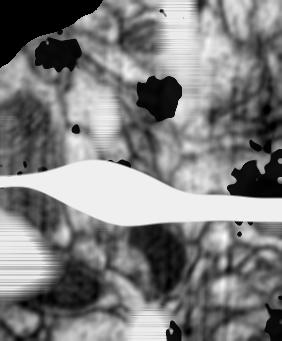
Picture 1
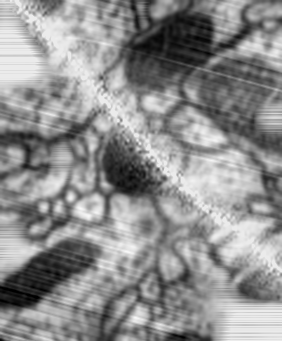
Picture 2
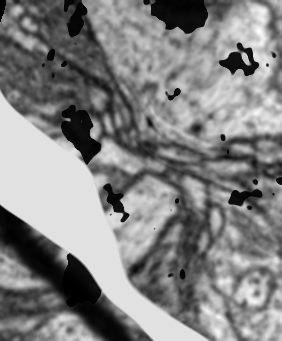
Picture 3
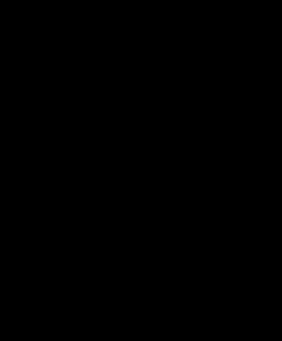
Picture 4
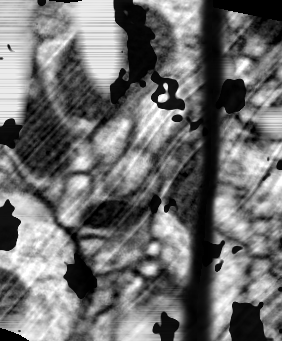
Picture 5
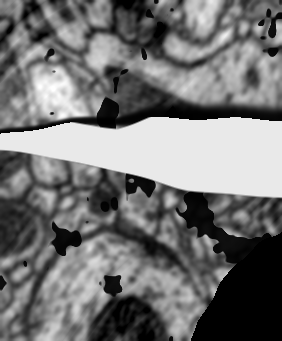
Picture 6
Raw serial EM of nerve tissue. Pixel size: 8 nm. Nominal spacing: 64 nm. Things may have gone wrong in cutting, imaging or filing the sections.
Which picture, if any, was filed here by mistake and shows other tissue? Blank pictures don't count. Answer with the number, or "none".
3

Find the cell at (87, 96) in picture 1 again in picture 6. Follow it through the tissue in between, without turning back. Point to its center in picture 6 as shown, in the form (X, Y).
(55, 88)

